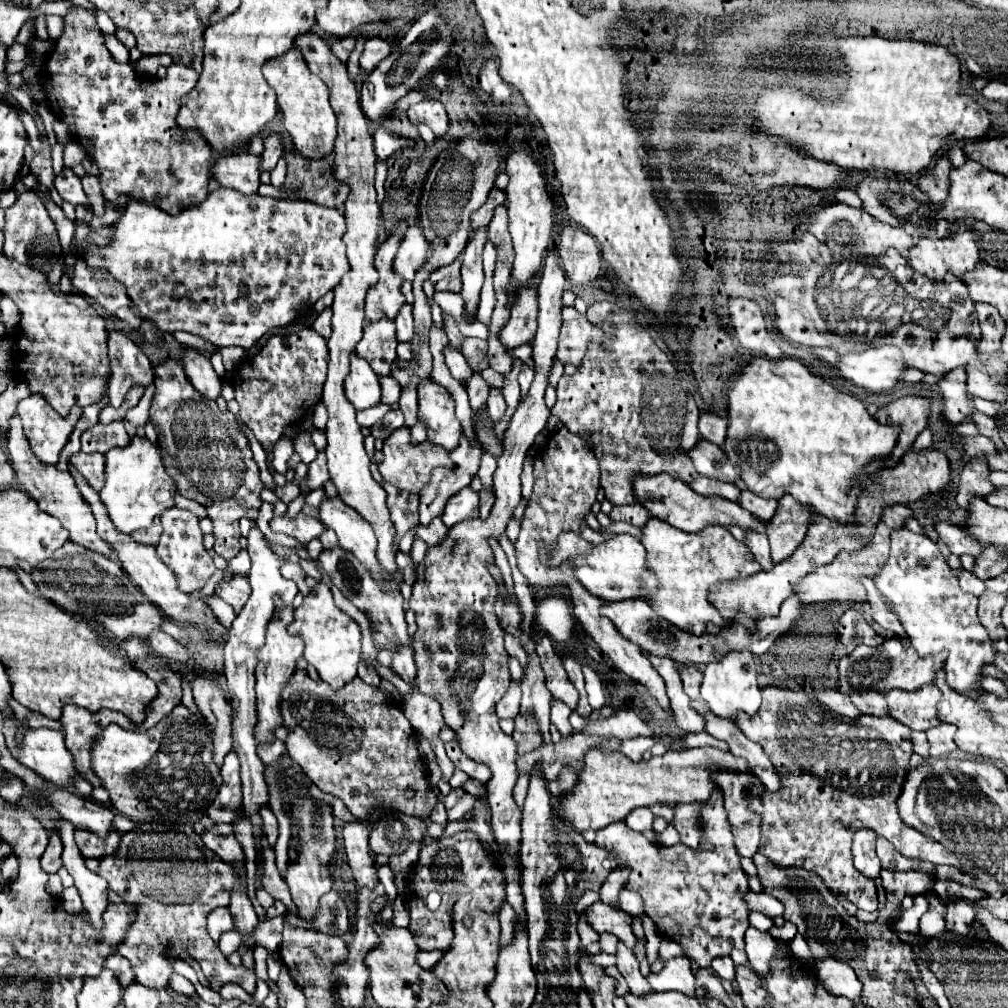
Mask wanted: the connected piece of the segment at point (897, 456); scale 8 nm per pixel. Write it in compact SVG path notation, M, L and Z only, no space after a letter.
M921 396L899 398L887 404L887 408L881 408L875 412L875 418L879 422L901 426L901 434L893 450L893 466L899 464L903 454L913 446L917 434L927 426L929 412L931 412L931 400Z

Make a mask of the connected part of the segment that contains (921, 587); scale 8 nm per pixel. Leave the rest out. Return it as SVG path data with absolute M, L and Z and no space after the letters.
M911 530L893 532L891 554L887 564L881 568L875 586L889 600L887 606L899 614L917 654L929 656L947 650L949 656L943 670L949 686L979 702L983 692L983 668L993 664L995 648L987 628L977 618L977 596L959 588L959 580L953 576L937 544Z

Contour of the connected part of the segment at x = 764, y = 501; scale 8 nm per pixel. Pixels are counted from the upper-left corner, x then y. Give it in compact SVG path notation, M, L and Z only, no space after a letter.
M743 490L739 504L741 504L745 510L749 510L751 514L755 514L757 518L769 520L769 518L773 518L773 514L775 514L775 510L777 510L779 500L775 500L775 498L761 498L761 496L757 496L757 494L749 492L749 490Z

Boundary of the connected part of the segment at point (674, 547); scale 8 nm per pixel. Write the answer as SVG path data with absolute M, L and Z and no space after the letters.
M651 518L643 528L643 546L647 548L647 566L655 570L661 590L651 596L657 614L667 622L673 622L681 630L689 630L697 636L703 636L705 626L711 622L719 628L729 628L741 624L751 632L757 626L759 618L753 618L745 612L737 612L733 620L719 616L719 610L707 600L707 594L715 582L729 582L737 578L749 578L761 570L755 556L747 550L743 542L737 542L731 532L723 526L709 526L699 534L687 534L677 530L657 518Z

